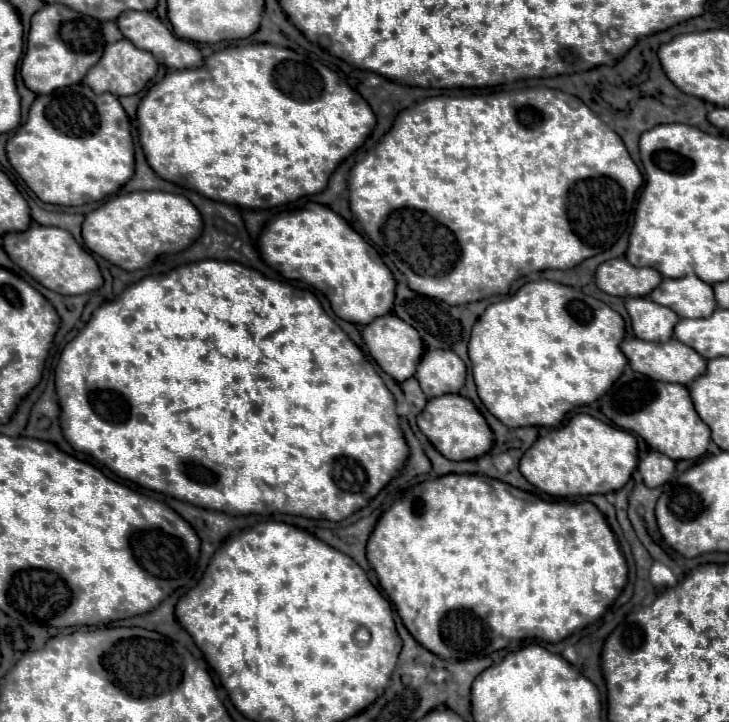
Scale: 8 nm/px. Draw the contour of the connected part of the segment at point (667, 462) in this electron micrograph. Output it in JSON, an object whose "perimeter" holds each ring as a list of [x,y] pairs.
{"perimeter":[[[650,450],[644,458],[640,458],[638,470],[644,478],[644,484],[648,488],[656,488],[656,486],[662,486],[664,482],[668,482],[674,476],[676,462],[670,460],[668,456],[664,456],[664,454],[656,452],[656,450]]]}

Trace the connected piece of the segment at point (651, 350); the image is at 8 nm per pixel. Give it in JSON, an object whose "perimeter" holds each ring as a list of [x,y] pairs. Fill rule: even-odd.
{"perimeter":[[[630,338],[624,340],[620,344],[620,350],[624,352],[624,356],[628,358],[628,364],[632,370],[652,378],[652,380],[662,380],[662,382],[678,382],[678,384],[690,384],[694,378],[698,378],[700,374],[704,374],[706,370],[706,360],[692,348],[688,348],[686,344],[680,344],[680,340],[672,338],[668,342],[646,342],[646,340],[638,340],[638,338]]]}

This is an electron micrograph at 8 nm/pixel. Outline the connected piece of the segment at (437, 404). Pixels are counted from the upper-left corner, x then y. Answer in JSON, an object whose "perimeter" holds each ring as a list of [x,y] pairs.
{"perimeter":[[[444,394],[428,400],[426,408],[418,414],[416,424],[422,434],[434,444],[434,448],[448,460],[472,460],[492,448],[492,432],[484,416],[468,398],[460,394]]]}

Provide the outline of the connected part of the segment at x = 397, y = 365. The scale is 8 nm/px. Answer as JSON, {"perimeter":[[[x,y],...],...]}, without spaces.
{"perimeter":[[[386,314],[386,316],[380,316],[374,322],[366,324],[362,328],[362,340],[368,346],[370,356],[378,362],[378,366],[388,376],[392,376],[396,382],[404,382],[406,378],[414,376],[416,366],[420,362],[420,356],[424,352],[424,346],[422,346],[418,332],[410,324],[400,320],[396,314]]]}

